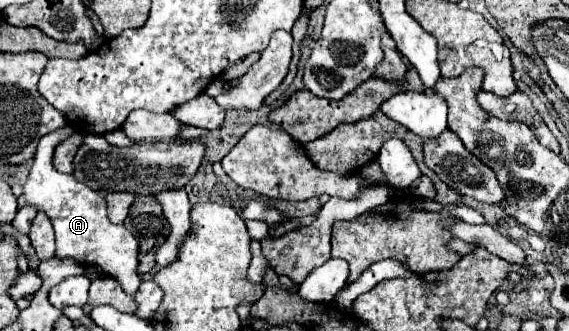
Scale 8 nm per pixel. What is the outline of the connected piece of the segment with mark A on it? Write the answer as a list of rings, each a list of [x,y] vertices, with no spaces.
[[[65,126],[39,140],[39,146],[33,158],[35,162],[23,186],[21,200],[27,204],[35,204],[39,210],[43,210],[49,216],[55,228],[57,258],[73,258],[73,260],[79,260],[83,266],[97,266],[109,276],[113,276],[115,280],[119,280],[121,288],[133,296],[141,284],[141,278],[137,276],[137,264],[139,264],[137,240],[131,236],[131,232],[125,226],[117,226],[109,222],[107,204],[95,190],[75,180],[75,176],[61,174],[53,168],[51,158],[55,148],[63,140],[67,140],[71,134],[73,134],[73,128]]]

